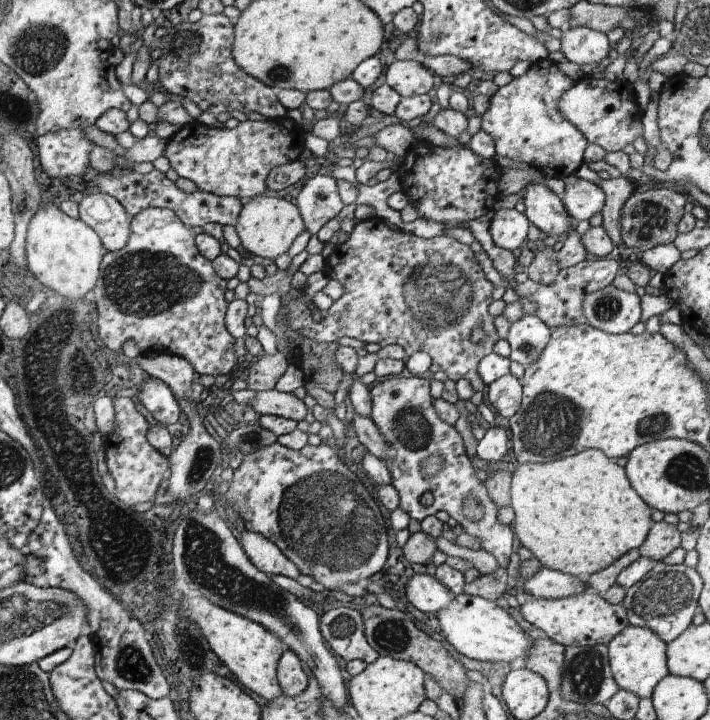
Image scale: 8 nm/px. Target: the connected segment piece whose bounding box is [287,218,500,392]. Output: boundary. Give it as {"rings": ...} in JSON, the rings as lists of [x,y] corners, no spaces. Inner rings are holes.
{"rings":[[[369,218],[355,223],[353,231],[345,235],[336,245],[327,260],[330,279],[336,279],[344,287],[342,297],[334,301],[328,314],[319,322],[314,321],[310,307],[303,298],[291,301],[288,307],[288,326],[300,336],[307,336],[316,342],[338,342],[340,338],[356,338],[365,344],[376,342],[381,347],[398,344],[404,348],[406,356],[423,350],[431,356],[431,371],[442,370],[454,382],[466,379],[476,391],[484,390],[478,367],[482,358],[494,354],[494,346],[500,339],[496,332],[494,299],[496,288],[494,278],[482,270],[476,260],[474,246],[441,235],[431,239],[418,237],[413,233],[390,228],[380,218]],[[482,329],[485,337],[478,342],[471,341],[472,331]]]}

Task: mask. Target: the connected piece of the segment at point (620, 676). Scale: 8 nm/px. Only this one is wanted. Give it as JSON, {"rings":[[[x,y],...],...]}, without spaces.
{"rings":[[[628,625],[607,644],[614,680],[620,689],[637,694],[640,699],[651,698],[654,687],[668,674],[667,643],[647,626]]]}

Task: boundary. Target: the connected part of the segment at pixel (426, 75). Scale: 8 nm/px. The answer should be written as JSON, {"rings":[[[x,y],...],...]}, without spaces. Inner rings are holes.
{"rings":[[[417,59],[409,61],[396,60],[386,74],[384,82],[393,88],[400,96],[413,97],[430,92],[434,86],[434,78],[430,69],[427,69]]]}

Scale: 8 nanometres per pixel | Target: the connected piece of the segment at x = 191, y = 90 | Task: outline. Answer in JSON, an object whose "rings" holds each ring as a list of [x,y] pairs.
{"rings":[[[224,13],[217,15],[204,15],[195,23],[184,21],[179,25],[169,28],[168,34],[160,38],[159,49],[163,55],[159,58],[159,81],[167,92],[172,96],[182,96],[184,99],[191,100],[200,110],[212,112],[212,114],[222,114],[222,112],[256,112],[262,114],[267,119],[279,119],[286,115],[286,109],[276,98],[274,90],[268,88],[266,83],[254,78],[250,73],[242,68],[235,61],[233,46],[235,42],[235,26],[232,25],[228,16]]]}

